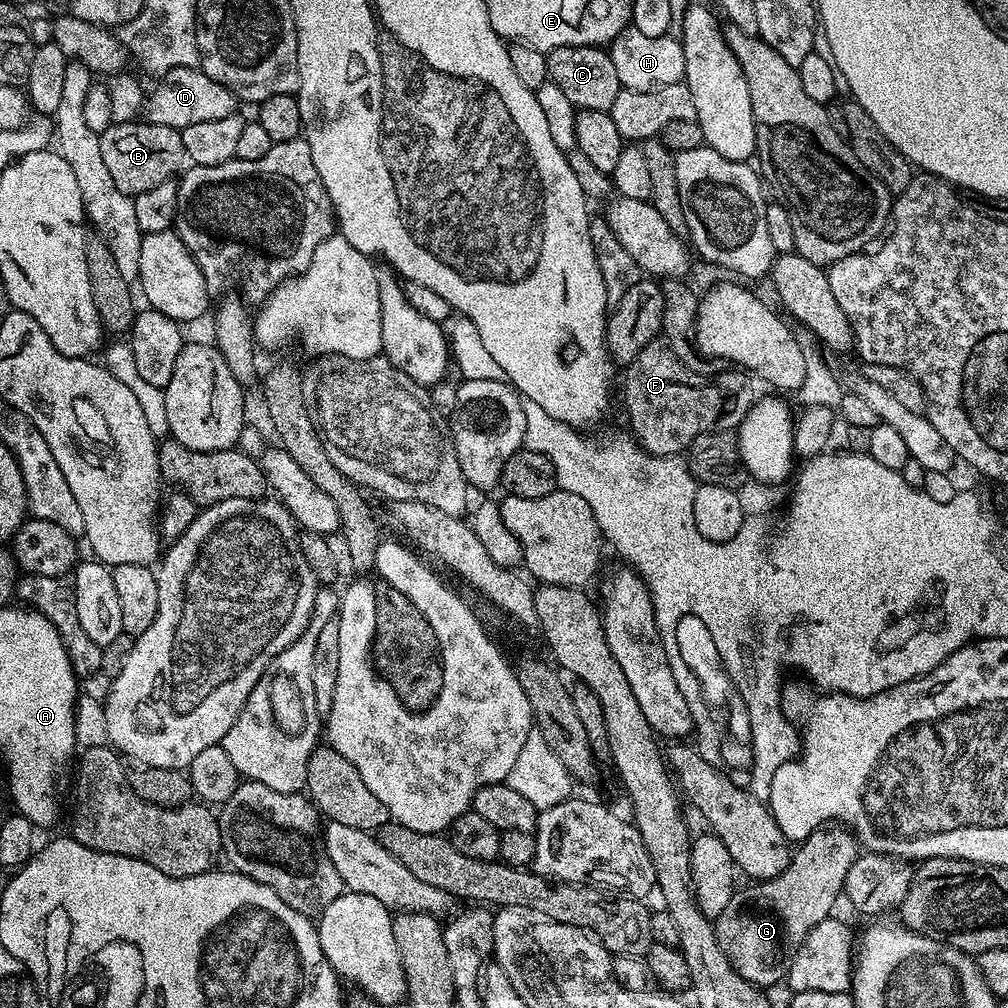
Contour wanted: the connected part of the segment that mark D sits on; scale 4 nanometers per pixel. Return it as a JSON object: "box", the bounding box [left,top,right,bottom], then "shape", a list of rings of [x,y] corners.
{"box":[142,68,238,129],"shape":[[[171,68],[157,80],[156,89],[147,93],[142,111],[149,124],[181,129],[194,126],[194,122],[210,122],[210,118],[226,118],[237,111],[238,100],[232,91],[199,68]]]}

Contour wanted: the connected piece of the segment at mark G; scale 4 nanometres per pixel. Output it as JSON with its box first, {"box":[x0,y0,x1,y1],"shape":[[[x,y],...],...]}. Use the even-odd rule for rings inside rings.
{"box":[714,826,858,986],"shape":[[[843,826],[818,827],[805,840],[799,841],[797,848],[791,853],[791,860],[784,872],[769,880],[749,883],[745,892],[744,889],[735,892],[730,898],[730,906],[726,906],[726,910],[722,910],[722,914],[714,920],[718,946],[722,946],[728,955],[732,968],[757,986],[769,986],[785,979],[786,965],[792,953],[800,947],[810,930],[818,926],[818,922],[833,915],[832,907],[836,899],[841,899],[846,874],[850,874],[850,866],[854,866],[858,855],[856,837]]]}

